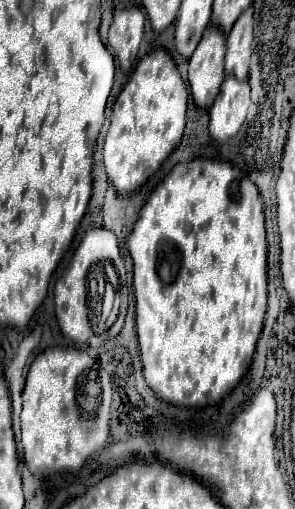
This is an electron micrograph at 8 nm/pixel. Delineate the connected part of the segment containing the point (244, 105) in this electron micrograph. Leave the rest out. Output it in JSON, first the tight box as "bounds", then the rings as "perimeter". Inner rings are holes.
{"bounds":[210,76,250,142],"perimeter":[[[226,76],[210,108],[210,136],[226,142],[238,134],[250,106],[250,86],[246,80]]]}

